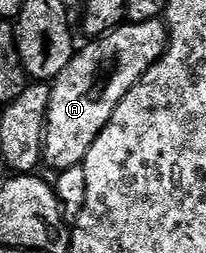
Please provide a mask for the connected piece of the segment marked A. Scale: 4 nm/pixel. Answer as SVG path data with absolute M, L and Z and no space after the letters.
M160 18L145 22L128 22L119 26L114 32L101 38L91 39L84 45L77 49L70 64L66 64L63 72L56 77L55 82L51 83L52 95L44 129L42 162L45 167L53 166L53 171L56 172L74 168L83 163L90 144L94 144L94 140L98 140L102 128L106 128L110 116L114 116L114 108L118 108L118 104L122 104L126 92L130 92L130 88L134 88L134 84L138 84L141 76L164 55L164 49L168 46L168 27Z

